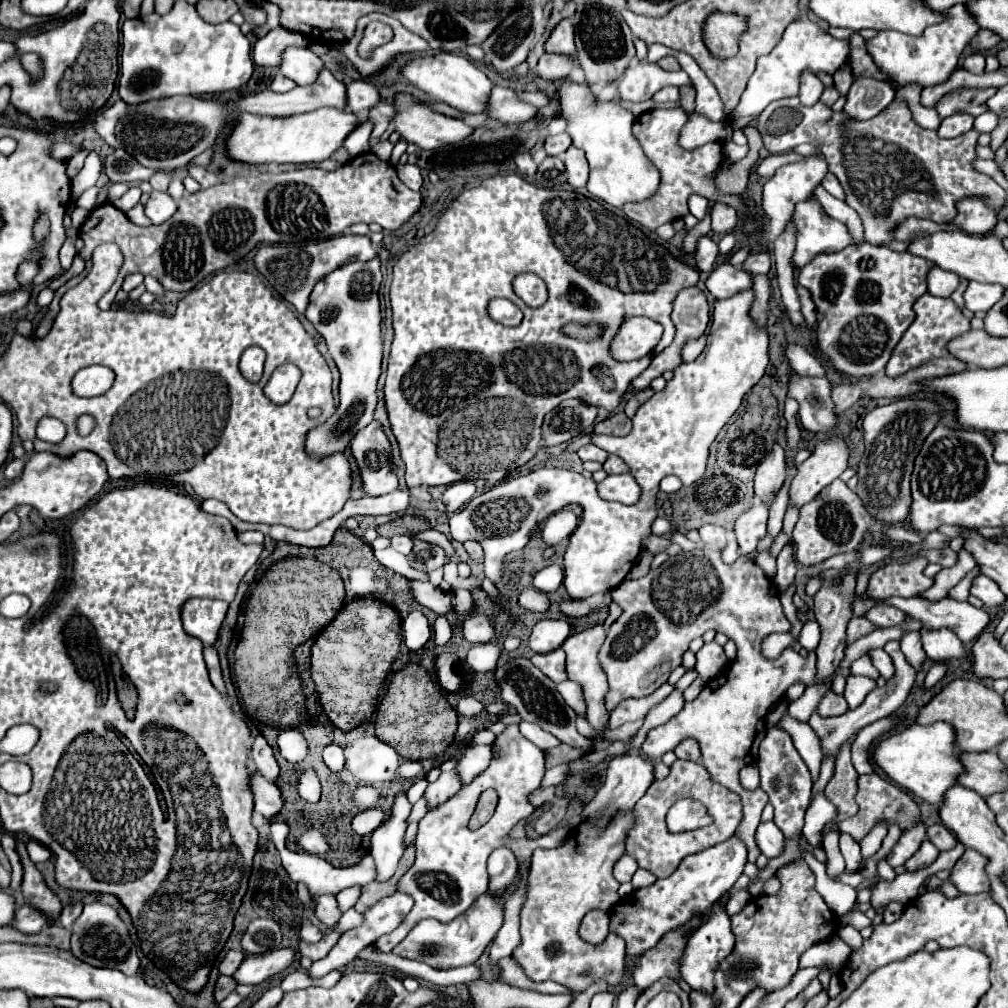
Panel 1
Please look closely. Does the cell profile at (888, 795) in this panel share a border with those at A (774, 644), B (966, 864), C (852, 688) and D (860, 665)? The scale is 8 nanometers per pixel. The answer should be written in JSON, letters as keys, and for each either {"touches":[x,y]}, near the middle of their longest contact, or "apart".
{"A":"apart","B":"apart","C":"apart","D":"apart"}

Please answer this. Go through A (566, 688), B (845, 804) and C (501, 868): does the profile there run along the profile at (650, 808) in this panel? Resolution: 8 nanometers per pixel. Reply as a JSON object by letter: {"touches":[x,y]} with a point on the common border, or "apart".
{"A":"apart","B":"apart","C":"apart"}

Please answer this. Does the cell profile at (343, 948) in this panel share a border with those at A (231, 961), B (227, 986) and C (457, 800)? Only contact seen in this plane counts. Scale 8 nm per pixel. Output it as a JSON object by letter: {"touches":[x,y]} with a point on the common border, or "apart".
{"A":"apart","B":"apart","C":{"touches":[402,919]}}

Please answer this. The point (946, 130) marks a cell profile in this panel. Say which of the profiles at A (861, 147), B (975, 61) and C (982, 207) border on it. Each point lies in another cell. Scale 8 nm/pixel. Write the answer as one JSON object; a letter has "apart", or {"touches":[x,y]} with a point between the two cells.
{"A":{"touches":[952,137]},"B":"apart","C":"apart"}

